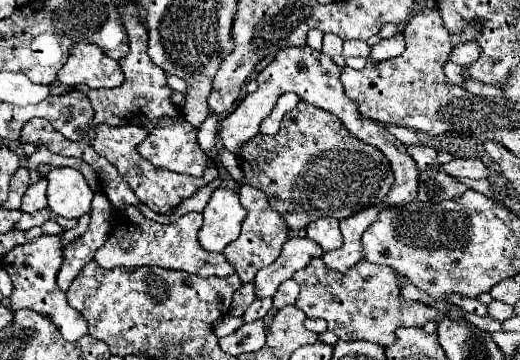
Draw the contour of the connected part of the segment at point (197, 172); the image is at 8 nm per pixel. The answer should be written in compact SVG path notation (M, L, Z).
M162 117L156 127L150 131L150 135L136 147L136 151L148 159L154 167L162 167L162 169L170 169L176 173L184 173L184 175L194 175L200 177L206 169L207 157L200 149L198 139L196 139L196 129L184 119L184 117Z

